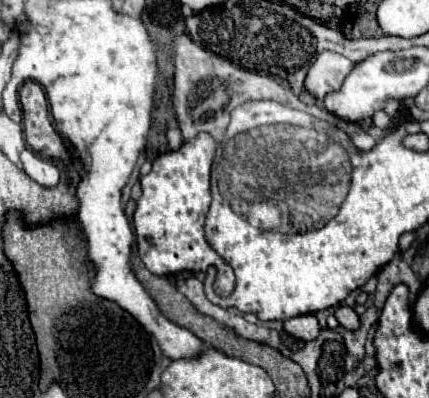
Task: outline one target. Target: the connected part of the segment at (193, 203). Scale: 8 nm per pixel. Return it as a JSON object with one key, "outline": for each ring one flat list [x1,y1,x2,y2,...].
{"outline":[[200,133,192,141,186,141,178,151,160,155,152,163,152,171,140,177,142,197,136,201,134,231,138,255,154,275,166,277,180,271,204,273,210,265,216,265,218,273,224,273,224,285,216,287,216,293,226,297,234,289,234,273,204,237,204,217,212,201,210,167,214,161,214,151,214,139,208,133]]}

